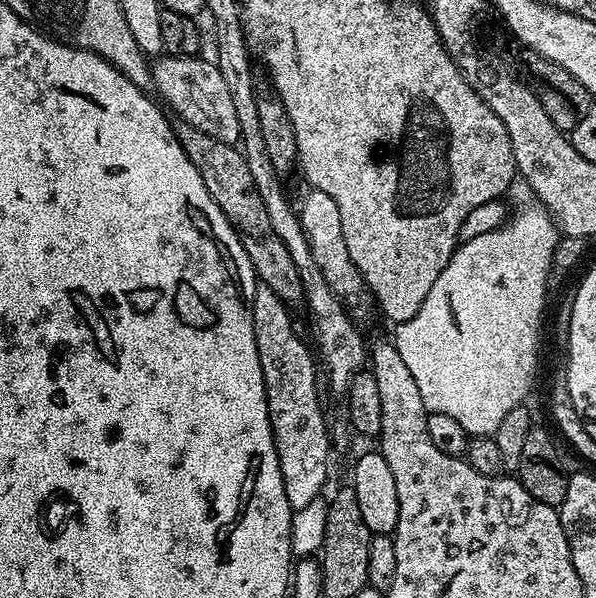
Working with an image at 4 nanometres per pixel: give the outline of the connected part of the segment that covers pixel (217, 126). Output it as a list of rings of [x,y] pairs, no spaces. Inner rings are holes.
[[[163,54],[152,63],[152,87],[158,90],[157,98],[167,108],[171,107],[181,122],[208,133],[208,137],[216,137],[225,143],[237,144],[241,133],[236,119],[232,96],[220,75],[220,69],[214,61],[192,55]]]

